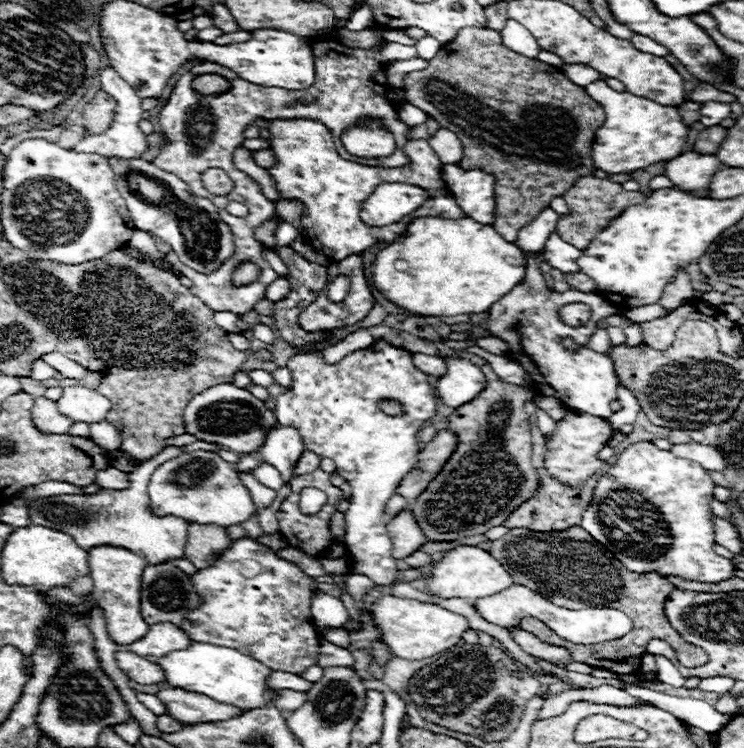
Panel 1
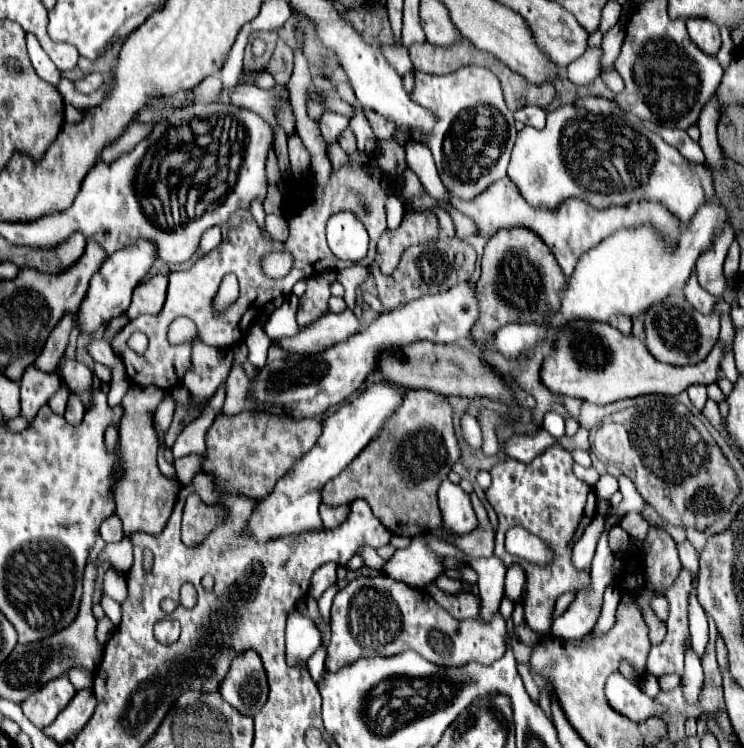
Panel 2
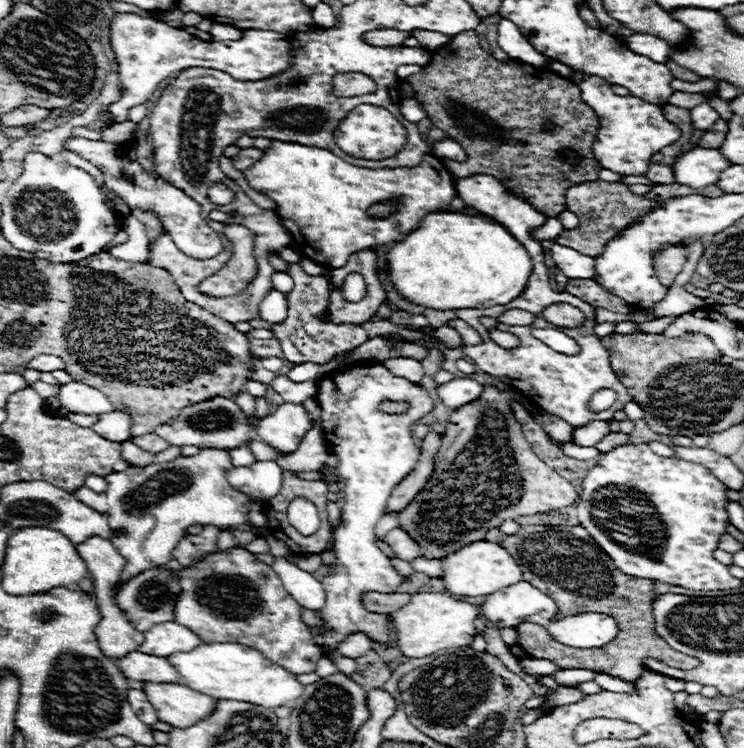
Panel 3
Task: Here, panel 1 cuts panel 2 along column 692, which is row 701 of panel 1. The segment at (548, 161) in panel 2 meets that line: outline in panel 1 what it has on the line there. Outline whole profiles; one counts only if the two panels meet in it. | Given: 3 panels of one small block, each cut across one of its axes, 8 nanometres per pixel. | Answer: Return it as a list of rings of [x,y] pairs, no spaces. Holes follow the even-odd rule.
[[[160,690],[158,698],[164,702],[168,714],[178,718],[182,724],[202,724],[202,722],[218,722],[240,716],[244,710],[228,704],[218,704],[206,696],[198,696],[194,692],[182,690]]]

